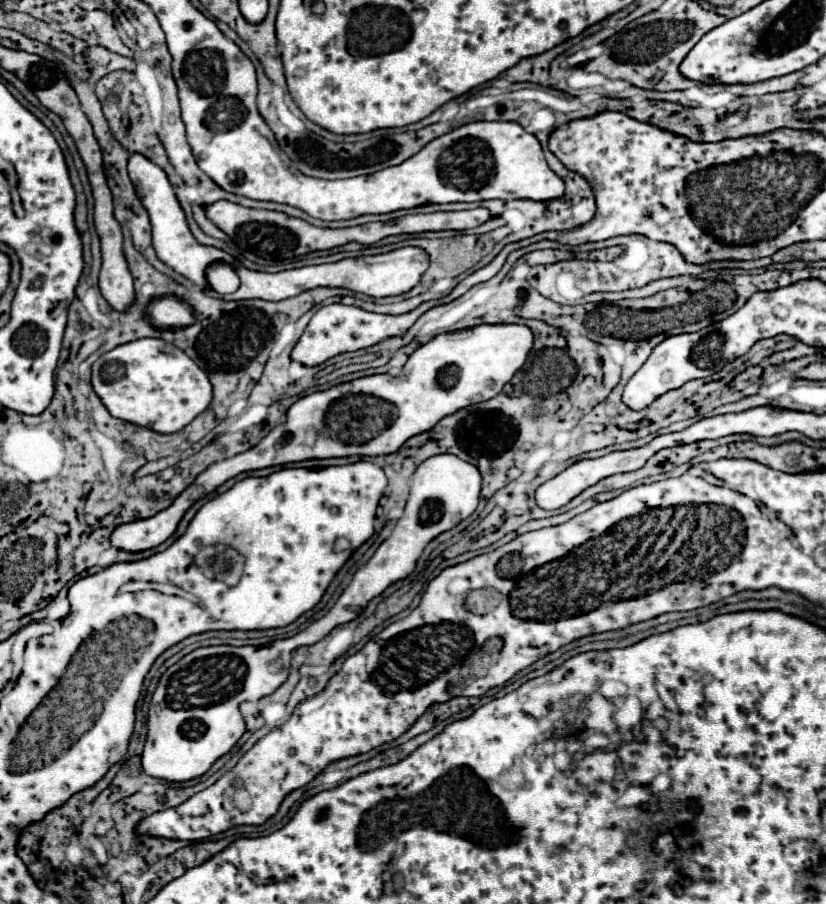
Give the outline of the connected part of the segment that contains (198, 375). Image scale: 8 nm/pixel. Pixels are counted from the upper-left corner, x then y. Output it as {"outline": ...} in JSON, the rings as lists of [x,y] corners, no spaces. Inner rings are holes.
{"outline":[[[141,338],[113,348],[93,364],[93,390],[105,404],[111,416],[125,422],[155,430],[159,434],[173,434],[185,428],[195,416],[199,416],[211,402],[213,388],[207,374],[177,346],[159,338]]]}

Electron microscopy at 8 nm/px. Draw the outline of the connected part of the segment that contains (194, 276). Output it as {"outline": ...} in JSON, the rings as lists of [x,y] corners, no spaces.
{"outline":[[[133,154],[129,158],[129,178],[131,178],[137,194],[141,194],[139,198],[143,202],[145,210],[149,212],[151,228],[153,228],[153,248],[157,252],[157,258],[161,262],[165,262],[169,268],[173,268],[177,274],[195,282],[201,290],[209,288],[209,282],[205,278],[207,266],[213,262],[229,262],[229,254],[219,248],[213,248],[213,246],[203,246],[193,238],[189,226],[187,226],[185,214],[175,198],[175,190],[171,190],[171,184],[167,182],[167,174],[163,174],[163,170],[159,170],[159,166],[155,166],[153,162],[147,162],[147,158],[143,158],[141,154]]]}

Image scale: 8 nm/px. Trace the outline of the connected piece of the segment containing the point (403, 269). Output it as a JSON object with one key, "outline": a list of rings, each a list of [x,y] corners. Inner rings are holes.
{"outline":[[[399,248],[389,254],[361,256],[361,258],[345,258],[335,264],[321,264],[321,266],[305,266],[297,270],[285,270],[277,274],[265,274],[265,272],[253,272],[247,270],[241,264],[235,264],[235,272],[241,278],[241,286],[237,292],[223,296],[225,300],[247,300],[247,298],[261,298],[261,300],[285,300],[293,298],[305,290],[329,286],[329,288],[347,288],[353,292],[363,292],[373,298],[383,296],[399,296],[409,292],[413,286],[419,284],[423,272],[429,267],[429,256],[421,248]]]}

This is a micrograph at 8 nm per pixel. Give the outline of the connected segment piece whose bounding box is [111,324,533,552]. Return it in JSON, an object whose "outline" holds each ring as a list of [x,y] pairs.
{"outline":[[[481,324],[435,336],[409,356],[403,372],[395,378],[389,374],[375,374],[301,396],[287,410],[285,422],[275,426],[257,446],[205,468],[195,482],[183,490],[167,510],[155,514],[155,518],[117,526],[111,534],[111,544],[125,552],[141,552],[159,546],[175,532],[187,508],[199,500],[203,492],[211,494],[217,486],[247,470],[313,458],[393,454],[411,436],[431,430],[441,418],[497,396],[523,366],[531,346],[533,334],[527,326]]]}

